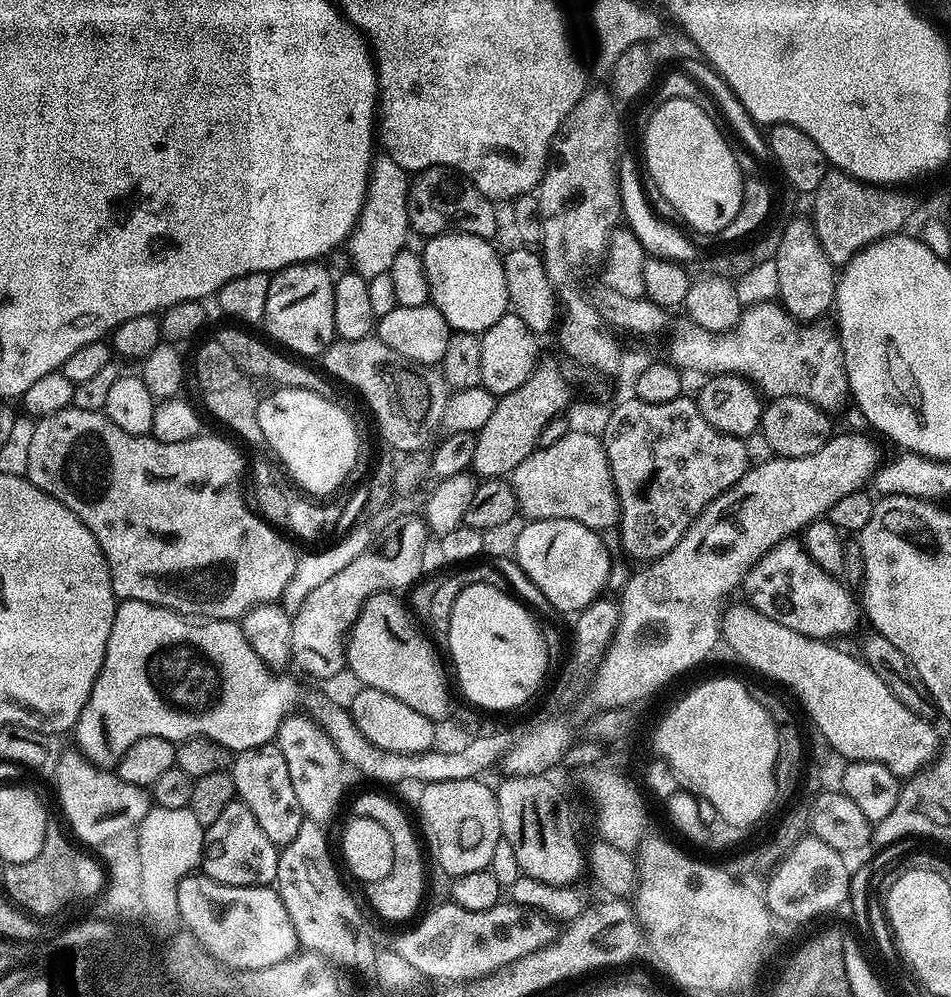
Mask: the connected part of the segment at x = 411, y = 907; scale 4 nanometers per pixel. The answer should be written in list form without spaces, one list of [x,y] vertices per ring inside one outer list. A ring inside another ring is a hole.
[[[380,792],[362,793],[353,802],[352,808],[351,811],[355,815],[374,818],[378,826],[385,828],[386,834],[390,834],[390,843],[394,849],[394,866],[390,866],[390,874],[386,874],[386,878],[378,878],[378,882],[367,885],[369,906],[384,920],[409,919],[408,921],[411,921],[421,911],[420,903],[424,900],[424,890],[426,894],[426,882],[424,886],[425,849],[422,847],[422,840],[417,829],[414,824],[414,829],[412,829],[412,824],[408,821],[407,814],[400,809],[399,802],[383,796]],[[420,844],[422,849],[420,849]]]

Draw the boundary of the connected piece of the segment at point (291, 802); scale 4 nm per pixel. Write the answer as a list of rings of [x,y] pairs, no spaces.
[[[265,746],[237,752],[231,761],[230,771],[238,799],[250,806],[250,814],[254,814],[258,826],[262,826],[266,838],[270,838],[270,842],[277,846],[294,842],[298,826],[306,817],[302,806],[298,806],[298,798],[290,782],[290,770],[286,767],[286,758],[282,758],[279,748]]]

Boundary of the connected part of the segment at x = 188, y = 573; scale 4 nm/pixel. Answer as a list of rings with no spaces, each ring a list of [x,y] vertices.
[[[71,407],[58,410],[58,414],[39,417],[35,421],[34,438],[30,442],[30,466],[26,479],[34,486],[38,486],[38,490],[50,494],[50,498],[62,502],[62,506],[69,508],[84,523],[86,530],[94,534],[108,563],[117,601],[137,600],[159,608],[169,608],[171,612],[179,612],[181,616],[189,618],[236,622],[259,604],[274,604],[279,601],[286,586],[290,586],[290,580],[294,578],[298,552],[292,549],[291,539],[281,535],[273,525],[257,515],[250,507],[246,499],[246,460],[244,464],[239,450],[231,444],[233,443],[231,439],[228,440],[223,440],[220,436],[201,434],[186,442],[158,442],[150,434],[135,436],[126,434],[126,430],[118,430],[118,426],[114,426],[114,422],[110,422],[110,418],[103,412]]]

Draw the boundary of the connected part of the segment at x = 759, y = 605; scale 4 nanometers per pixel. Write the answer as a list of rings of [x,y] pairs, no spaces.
[[[789,538],[778,542],[770,551],[754,565],[744,579],[742,592],[745,592],[747,603],[757,608],[766,618],[786,626],[803,636],[812,636],[816,640],[828,640],[848,632],[859,620],[862,612],[858,600],[851,596],[849,589],[837,577],[823,572],[808,556],[803,543],[799,539]]]

